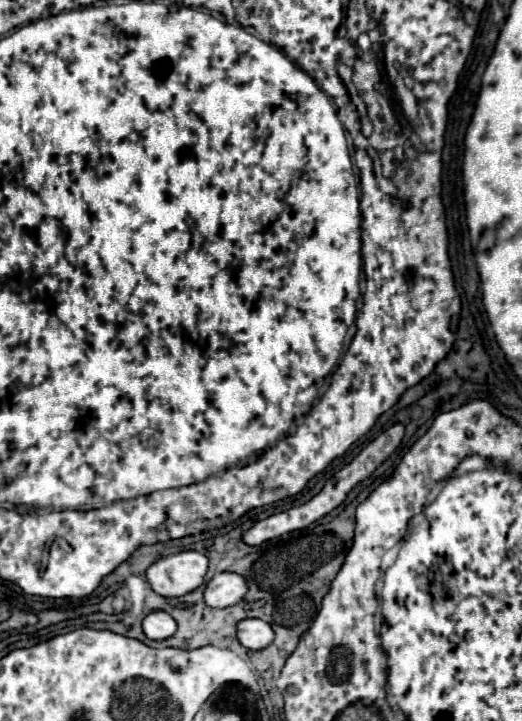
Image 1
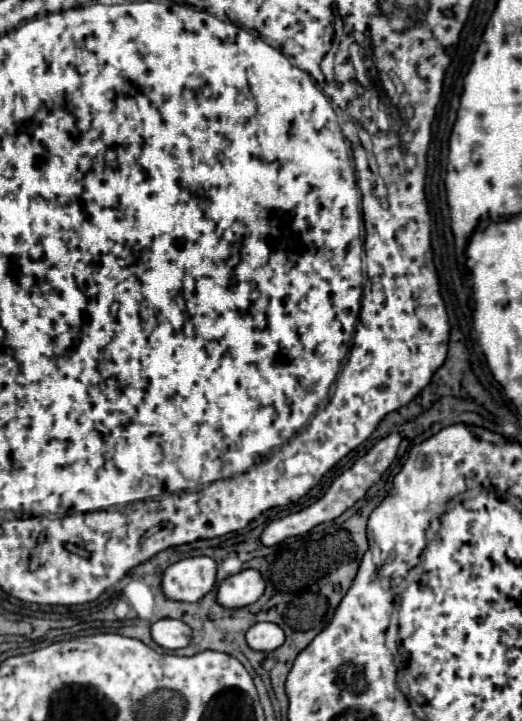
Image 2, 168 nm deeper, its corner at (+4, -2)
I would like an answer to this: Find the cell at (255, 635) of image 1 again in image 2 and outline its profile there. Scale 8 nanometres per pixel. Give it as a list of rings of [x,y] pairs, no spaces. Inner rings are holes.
[[[260,622],[260,624],[254,624],[246,632],[246,640],[248,640],[250,648],[254,648],[254,650],[272,652],[278,646],[282,646],[286,636],[280,626],[274,626],[274,622]]]

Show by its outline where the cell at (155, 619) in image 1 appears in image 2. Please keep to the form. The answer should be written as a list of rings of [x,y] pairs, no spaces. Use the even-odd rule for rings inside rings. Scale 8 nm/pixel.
[[[160,620],[156,624],[152,624],[152,638],[158,646],[166,648],[166,650],[178,650],[178,648],[186,648],[192,640],[192,630],[188,624],[180,622],[180,620]]]

